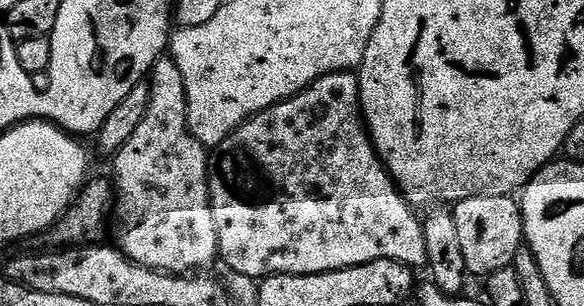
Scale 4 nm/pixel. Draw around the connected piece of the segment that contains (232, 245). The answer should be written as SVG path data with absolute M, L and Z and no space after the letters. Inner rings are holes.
M353 71L332 73L311 83L301 93L289 97L286 101L280 101L267 111L255 115L250 121L245 121L223 143L216 146L209 162L209 198L211 199L211 215L215 215L215 231L219 235L219 247L217 248L220 260L225 260L229 269L234 269L241 277L278 277L279 275L319 275L339 271L347 267L359 267L363 263L375 263L379 259L398 261L400 265L419 267L425 265L427 247L423 235L423 221L416 217L414 206L406 201L401 190L397 188L381 156L377 154L377 148L369 137L369 131L365 128L365 119L361 116L361 83L358 74Z

